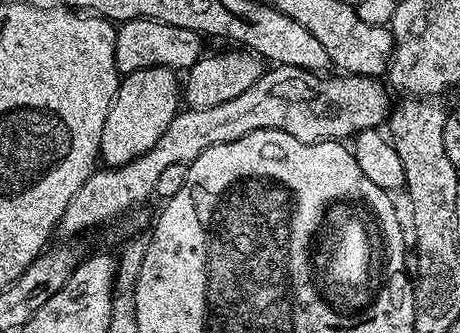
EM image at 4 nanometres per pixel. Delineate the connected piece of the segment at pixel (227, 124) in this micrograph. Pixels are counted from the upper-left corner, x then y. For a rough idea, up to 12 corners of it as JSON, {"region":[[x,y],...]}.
{"region":[[270,67],[186,107],[159,142],[98,167],[59,225],[77,236],[155,193],[167,166],[255,130],[314,144],[380,129],[380,79]]}

